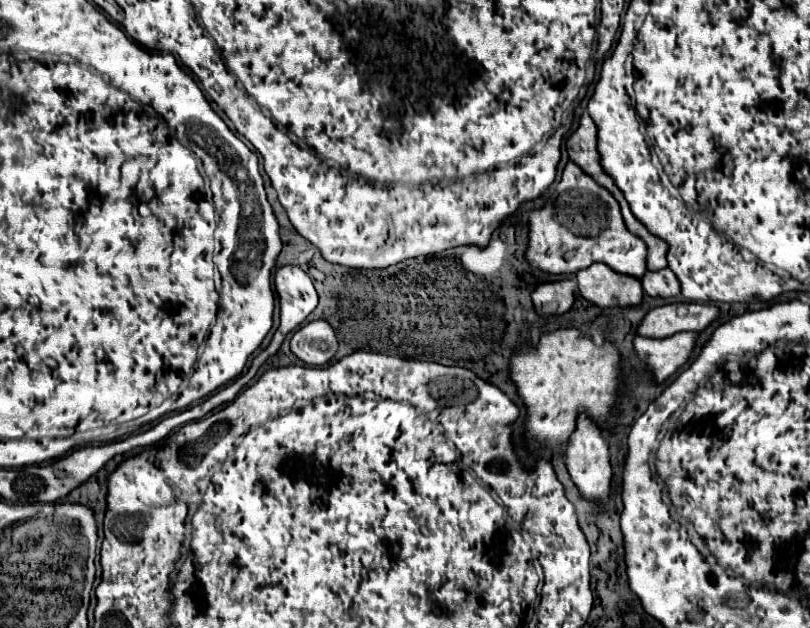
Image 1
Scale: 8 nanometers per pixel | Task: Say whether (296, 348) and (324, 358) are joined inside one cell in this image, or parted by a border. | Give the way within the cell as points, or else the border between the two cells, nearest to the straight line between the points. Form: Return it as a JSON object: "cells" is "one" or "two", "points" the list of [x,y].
{"cells":"one","points":[[310,350]]}

